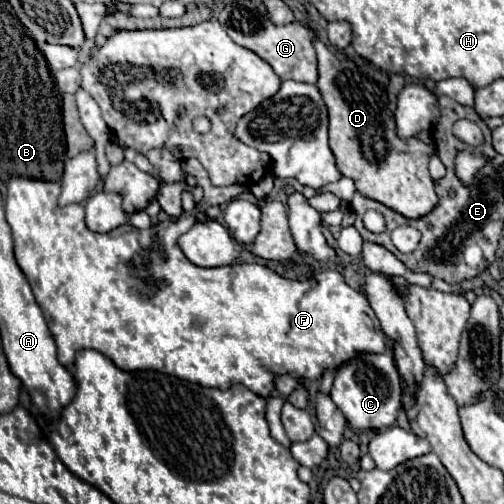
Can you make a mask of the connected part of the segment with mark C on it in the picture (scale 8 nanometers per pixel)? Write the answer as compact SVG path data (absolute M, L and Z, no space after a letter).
M358 353L336 369L330 389L334 405L354 429L386 429L396 421L400 405L400 381L390 353Z

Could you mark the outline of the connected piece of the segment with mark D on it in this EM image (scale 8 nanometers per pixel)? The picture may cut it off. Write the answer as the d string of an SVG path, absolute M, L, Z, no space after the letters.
M314 35L314 49L318 55L318 89L322 93L330 117L330 149L336 157L340 173L344 177L350 177L356 183L356 189L364 197L380 201L408 219L418 219L422 215L428 215L438 203L438 197L434 193L434 181L428 173L428 155L432 153L434 145L426 145L416 137L400 139L396 135L394 111L398 99L396 93L388 89L390 77L378 67L372 65L360 67L352 59L338 59L316 35Z

